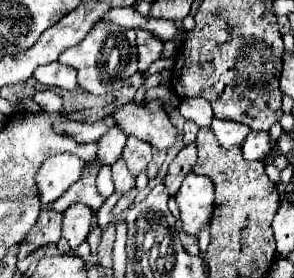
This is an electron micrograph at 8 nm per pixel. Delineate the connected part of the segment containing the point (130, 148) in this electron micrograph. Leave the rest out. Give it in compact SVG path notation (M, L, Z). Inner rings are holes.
M127 136L127 144L123 148L121 158L125 160L129 172L133 176L139 176L147 168L147 164L151 162L151 154L153 154L153 148L147 142L133 138L133 136Z

